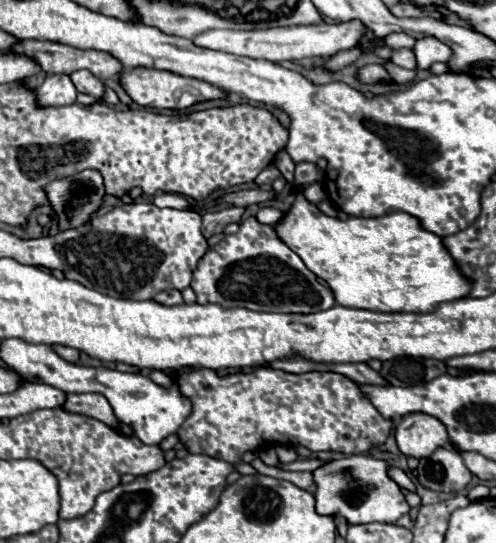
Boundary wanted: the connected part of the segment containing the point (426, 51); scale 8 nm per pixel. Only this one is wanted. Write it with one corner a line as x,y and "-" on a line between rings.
433,36
419,38
413,46
413,52
417,56
417,68
423,68
423,70
427,70
435,62
447,62
451,58
449,46

